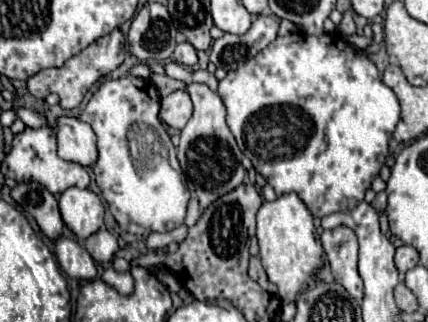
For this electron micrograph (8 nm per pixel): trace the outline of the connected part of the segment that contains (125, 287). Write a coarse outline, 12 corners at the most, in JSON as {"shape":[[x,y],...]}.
{"shape":[[108,267],[102,279],[116,287],[124,295],[132,293],[130,269],[118,273]]}

